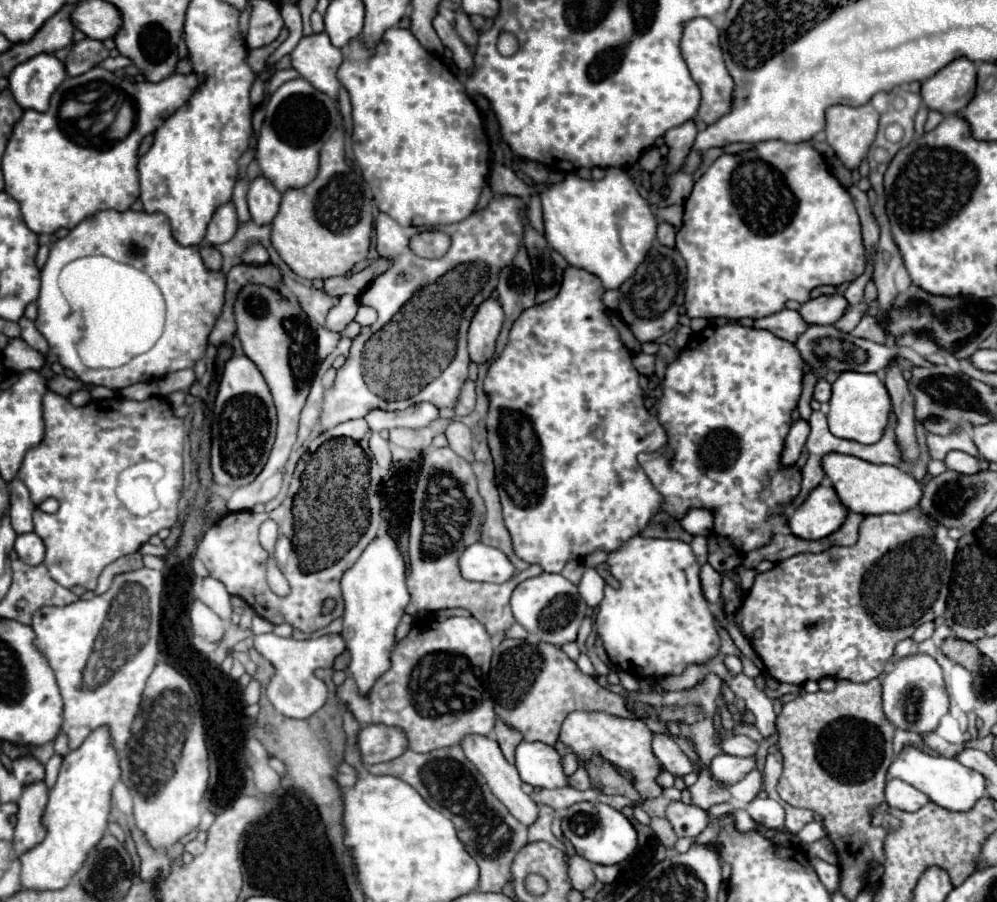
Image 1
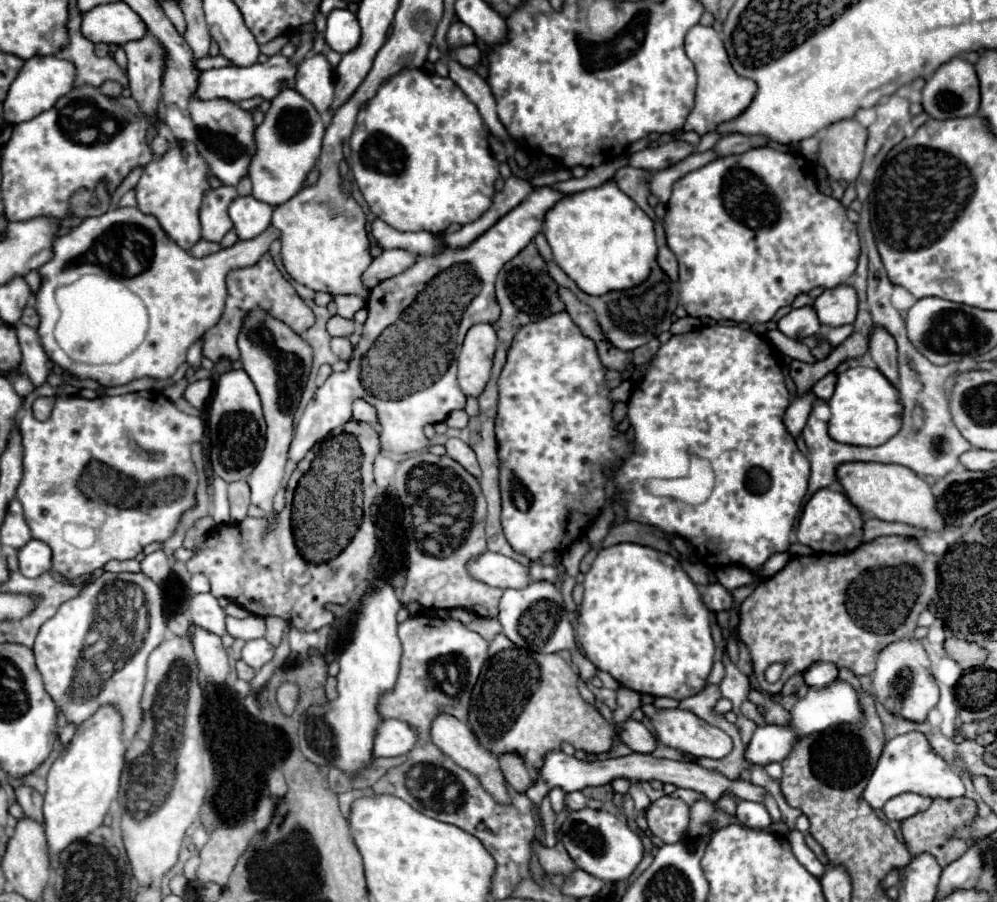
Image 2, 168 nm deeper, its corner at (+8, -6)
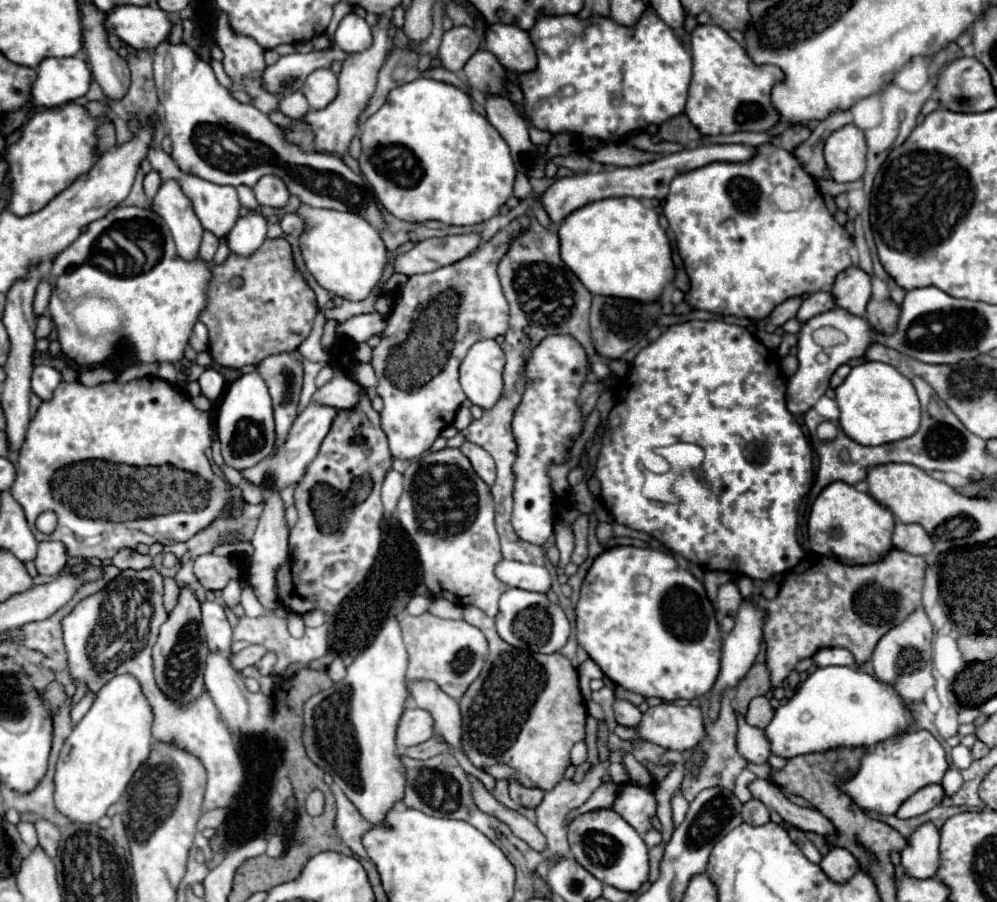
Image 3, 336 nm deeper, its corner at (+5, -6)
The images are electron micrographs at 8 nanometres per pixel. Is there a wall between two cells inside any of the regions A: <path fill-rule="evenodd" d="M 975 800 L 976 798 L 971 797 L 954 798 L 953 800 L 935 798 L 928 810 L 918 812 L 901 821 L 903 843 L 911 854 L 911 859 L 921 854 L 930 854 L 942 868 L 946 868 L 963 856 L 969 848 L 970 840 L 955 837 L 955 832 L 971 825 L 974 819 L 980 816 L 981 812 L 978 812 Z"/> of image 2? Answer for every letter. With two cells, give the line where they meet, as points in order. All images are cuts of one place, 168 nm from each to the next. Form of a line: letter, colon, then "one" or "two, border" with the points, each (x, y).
A: one

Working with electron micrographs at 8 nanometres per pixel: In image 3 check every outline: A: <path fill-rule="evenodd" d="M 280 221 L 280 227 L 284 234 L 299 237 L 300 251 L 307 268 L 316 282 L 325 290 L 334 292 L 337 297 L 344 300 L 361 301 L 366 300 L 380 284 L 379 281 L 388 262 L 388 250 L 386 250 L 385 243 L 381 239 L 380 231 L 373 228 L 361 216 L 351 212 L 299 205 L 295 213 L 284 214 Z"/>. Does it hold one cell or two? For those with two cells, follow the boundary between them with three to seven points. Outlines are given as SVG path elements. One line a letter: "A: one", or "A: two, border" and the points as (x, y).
A: two, border (295, 211), (303, 221), (303, 230), (299, 237)

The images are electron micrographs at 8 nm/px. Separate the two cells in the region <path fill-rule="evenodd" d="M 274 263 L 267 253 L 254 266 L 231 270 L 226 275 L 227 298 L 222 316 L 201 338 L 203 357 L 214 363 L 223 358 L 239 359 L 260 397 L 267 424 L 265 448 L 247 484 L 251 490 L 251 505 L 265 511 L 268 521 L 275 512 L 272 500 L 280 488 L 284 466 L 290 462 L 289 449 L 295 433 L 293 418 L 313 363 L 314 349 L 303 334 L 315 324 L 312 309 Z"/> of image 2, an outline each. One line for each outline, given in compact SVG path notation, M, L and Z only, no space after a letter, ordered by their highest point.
M267 253L254 266L231 270L226 275L227 298L225 308L216 326L210 327L202 335L203 357L212 360L214 363L223 358L231 361L240 359L237 338L246 314L255 309L266 310L273 318L285 322L299 335L303 335L308 328L315 324L312 309L305 304L304 299L296 293L291 282L284 278L274 263L270 254Z
M261 309L246 314L237 338L237 346L240 352L239 361L254 383L267 424L265 448L260 462L247 478L247 484L251 490L251 505L265 511L270 521L275 512L275 509L272 510L274 494L280 488L284 466L286 462L290 462L289 449L295 433L293 418L310 375L314 349L303 335L296 334L288 324Z

